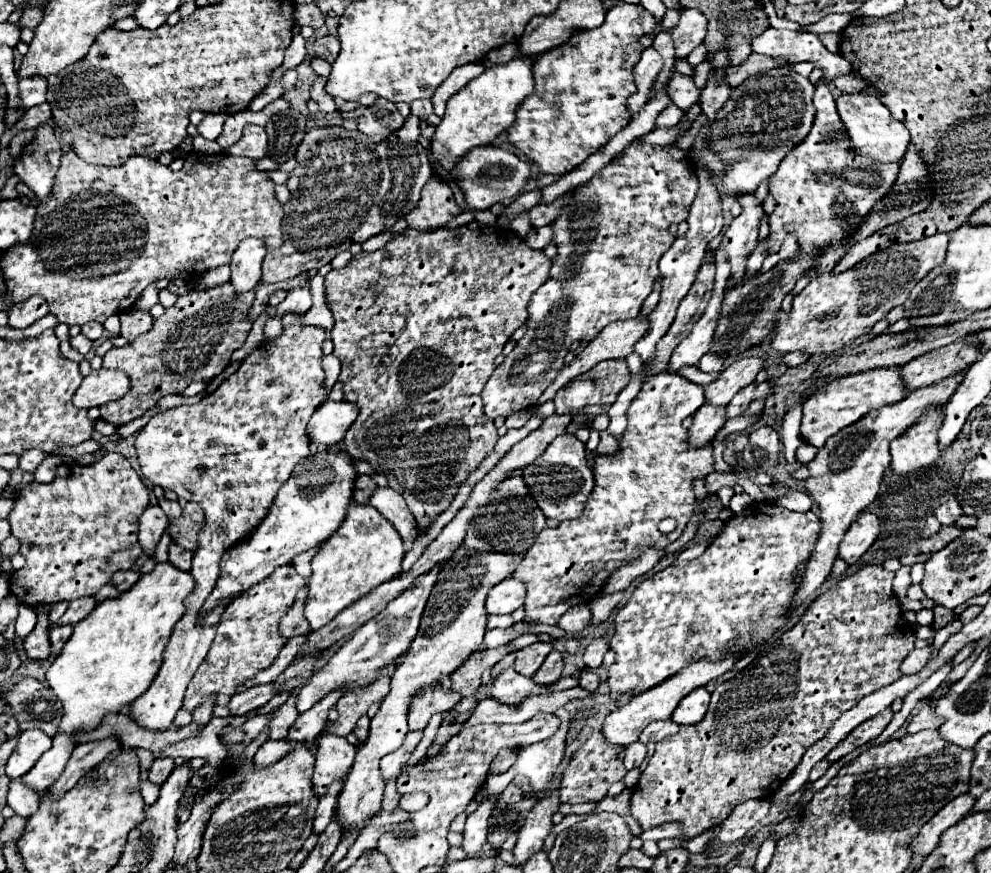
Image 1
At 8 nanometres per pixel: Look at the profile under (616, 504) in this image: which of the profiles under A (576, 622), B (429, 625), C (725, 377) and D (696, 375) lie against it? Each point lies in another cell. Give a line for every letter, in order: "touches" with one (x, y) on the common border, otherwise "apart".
A: touches (568, 610)
B: touches (517, 565)
C: touches (704, 394)
D: touches (689, 379)

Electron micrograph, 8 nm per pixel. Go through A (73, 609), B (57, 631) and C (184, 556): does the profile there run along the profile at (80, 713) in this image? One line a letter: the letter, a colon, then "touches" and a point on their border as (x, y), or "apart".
A: touches (86, 616)
B: touches (65, 641)
C: touches (177, 567)

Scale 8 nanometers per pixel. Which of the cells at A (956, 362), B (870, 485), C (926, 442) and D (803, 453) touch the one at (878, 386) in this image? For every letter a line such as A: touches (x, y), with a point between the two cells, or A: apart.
A: touches (901, 380)
B: touches (861, 417)
C: apart
D: touches (810, 444)

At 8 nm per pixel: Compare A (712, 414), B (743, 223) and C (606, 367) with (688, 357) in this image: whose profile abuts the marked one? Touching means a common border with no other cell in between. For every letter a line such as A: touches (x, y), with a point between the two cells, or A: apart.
A: apart
B: touches (727, 262)
C: apart

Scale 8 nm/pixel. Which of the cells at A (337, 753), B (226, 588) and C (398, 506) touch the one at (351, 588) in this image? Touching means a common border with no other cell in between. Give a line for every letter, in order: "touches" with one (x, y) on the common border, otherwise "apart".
A: apart
B: touches (338, 526)
C: touches (389, 522)

